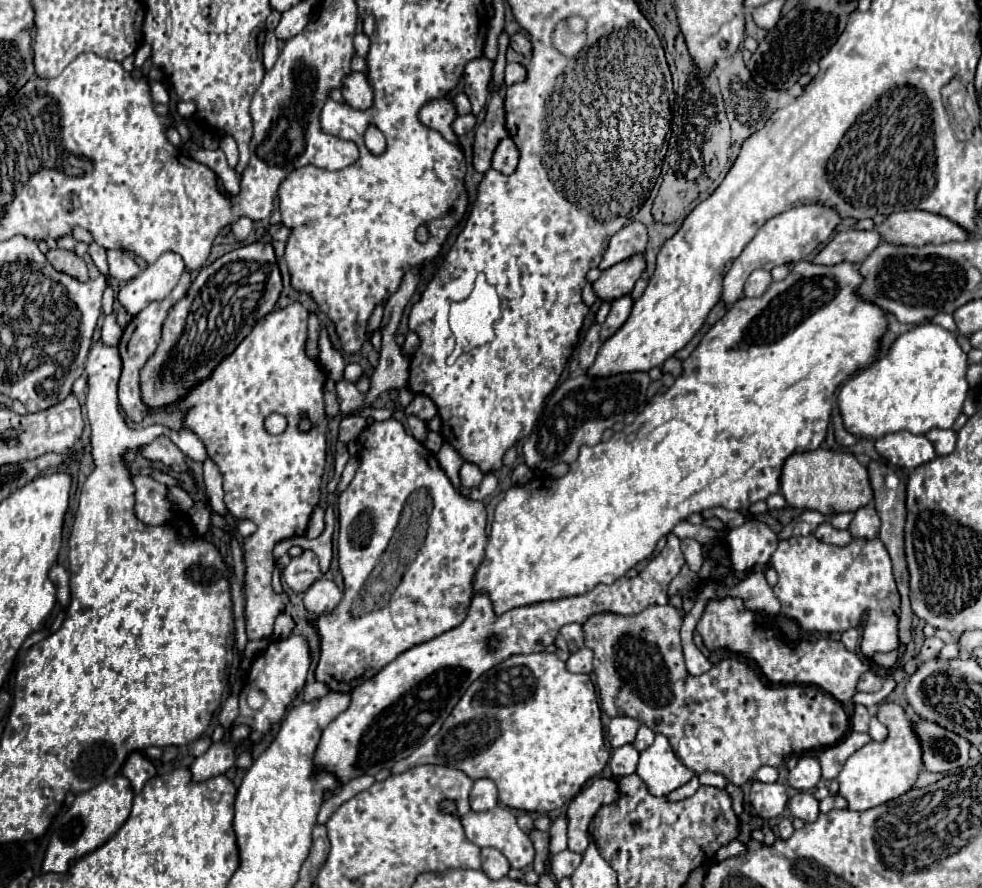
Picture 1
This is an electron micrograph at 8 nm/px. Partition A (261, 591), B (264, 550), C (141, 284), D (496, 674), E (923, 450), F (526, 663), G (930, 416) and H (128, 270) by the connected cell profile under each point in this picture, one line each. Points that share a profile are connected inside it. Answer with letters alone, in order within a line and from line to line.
A B
C
D F
E
G
H

